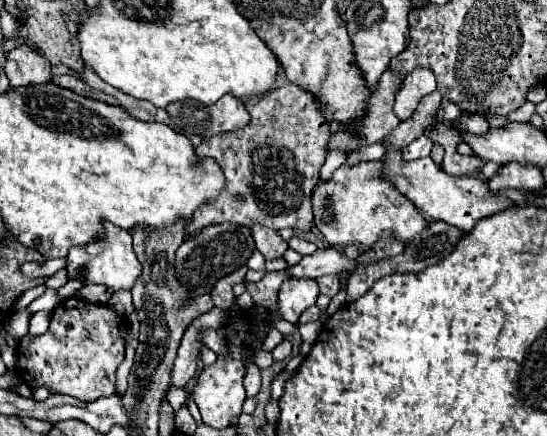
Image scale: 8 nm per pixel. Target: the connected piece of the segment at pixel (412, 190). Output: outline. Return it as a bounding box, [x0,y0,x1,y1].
[384,91,514,231]

